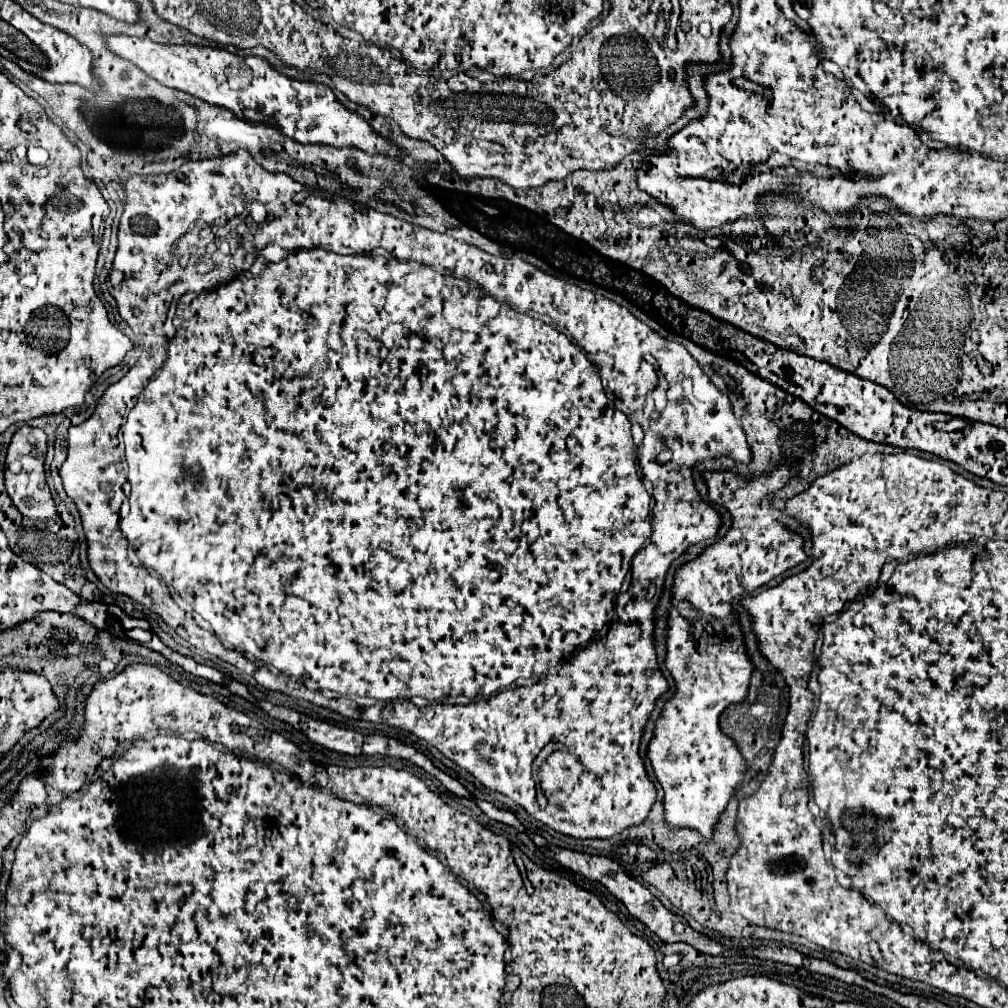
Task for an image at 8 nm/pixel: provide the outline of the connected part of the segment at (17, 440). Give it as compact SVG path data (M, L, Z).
M35 427L17 429L7 449L7 461L5 461L7 493L20 513L31 519L49 520L57 513L55 501L45 481L45 469L43 469L45 453L47 453L47 435L43 429L35 429Z

